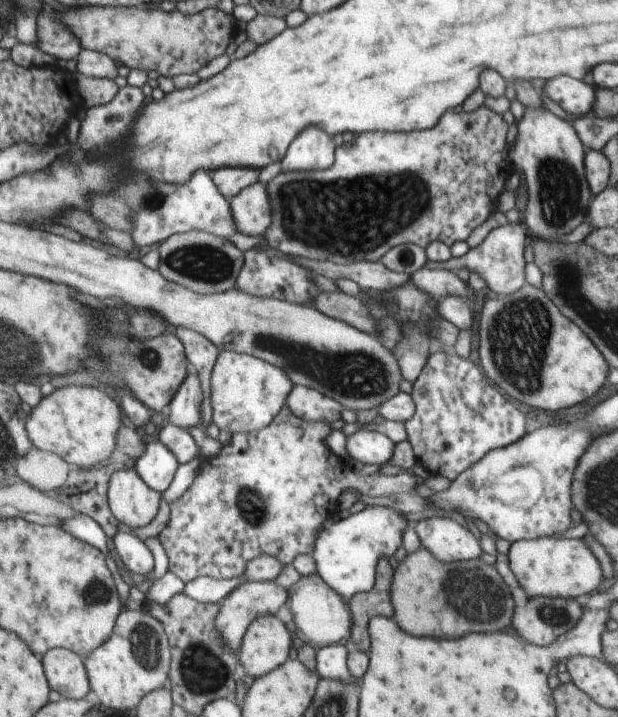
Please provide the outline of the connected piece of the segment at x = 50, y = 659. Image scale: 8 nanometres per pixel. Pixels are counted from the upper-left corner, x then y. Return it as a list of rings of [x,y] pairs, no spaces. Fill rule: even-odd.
[[[58,647],[50,649],[46,658],[46,674],[50,674],[50,686],[63,698],[81,698],[91,695],[84,658],[74,651]]]

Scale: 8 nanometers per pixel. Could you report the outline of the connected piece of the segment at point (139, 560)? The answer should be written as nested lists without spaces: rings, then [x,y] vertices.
[[[121,529],[113,536],[120,560],[134,575],[153,571],[154,558],[146,544],[128,529]]]

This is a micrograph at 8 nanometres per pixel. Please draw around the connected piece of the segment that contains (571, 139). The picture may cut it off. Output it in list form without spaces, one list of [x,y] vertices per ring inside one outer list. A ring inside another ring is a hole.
[[[524,107],[524,115],[516,122],[515,147],[509,151],[514,171],[524,172],[528,205],[524,224],[532,238],[556,238],[570,234],[585,220],[587,206],[594,200],[585,175],[585,153],[574,126],[544,107]]]

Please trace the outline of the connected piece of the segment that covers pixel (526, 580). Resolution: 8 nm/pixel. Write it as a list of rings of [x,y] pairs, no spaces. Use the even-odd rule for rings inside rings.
[[[541,536],[537,539],[522,539],[511,544],[507,556],[511,573],[530,599],[574,599],[596,592],[602,584],[600,563],[582,538],[568,540]]]

